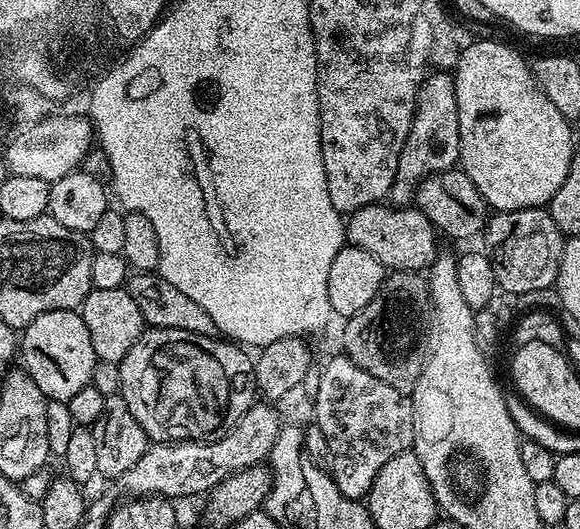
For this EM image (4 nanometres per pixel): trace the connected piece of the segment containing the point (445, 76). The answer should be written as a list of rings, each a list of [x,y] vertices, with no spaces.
[[[435,69],[423,78],[419,92],[415,98],[415,112],[409,129],[409,137],[405,137],[405,145],[401,149],[401,157],[397,165],[395,180],[391,186],[390,202],[395,205],[407,205],[414,200],[415,191],[425,177],[437,171],[450,171],[459,163],[459,110],[457,109],[457,89],[455,77],[450,70]]]

